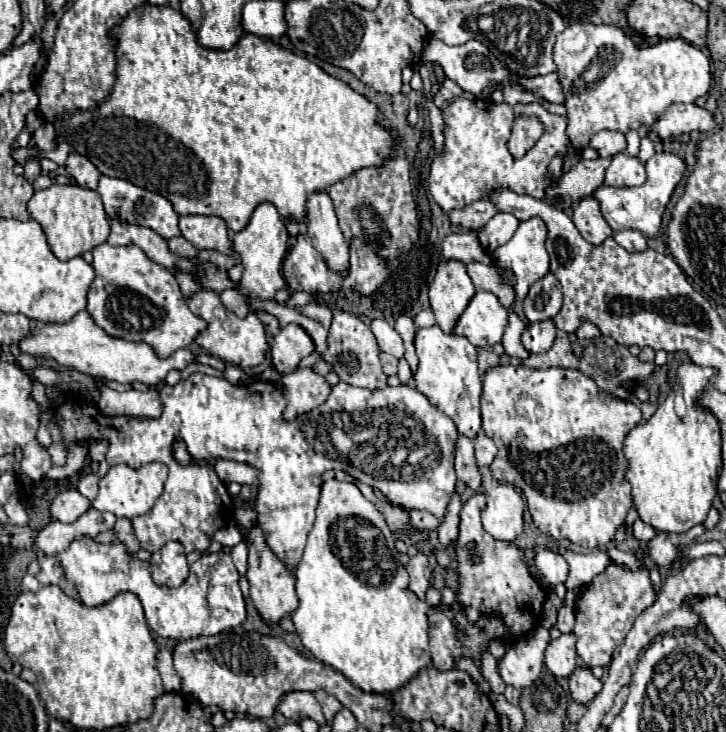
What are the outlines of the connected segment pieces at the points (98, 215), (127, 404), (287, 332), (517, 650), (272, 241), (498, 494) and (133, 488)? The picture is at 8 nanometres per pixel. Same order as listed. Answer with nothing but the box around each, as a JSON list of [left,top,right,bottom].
[[27,183,109,261],[97,387,163,417],[271,325,315,373],[497,627,549,689],[231,203,289,299],[481,483,525,541],[91,463,167,519]]

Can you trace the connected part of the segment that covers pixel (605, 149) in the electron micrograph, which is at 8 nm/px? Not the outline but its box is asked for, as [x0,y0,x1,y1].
[589,131,625,157]

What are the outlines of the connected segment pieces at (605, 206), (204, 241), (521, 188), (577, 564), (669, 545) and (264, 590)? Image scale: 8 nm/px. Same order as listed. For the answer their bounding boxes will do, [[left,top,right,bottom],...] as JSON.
[[591,151,685,237],[179,215,231,253],[429,97,567,211],[559,549,611,589],[647,533,679,565],[245,525,299,623]]

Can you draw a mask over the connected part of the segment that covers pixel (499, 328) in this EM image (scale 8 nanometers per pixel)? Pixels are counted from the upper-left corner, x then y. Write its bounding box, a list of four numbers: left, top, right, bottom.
[453,291,507,347]

